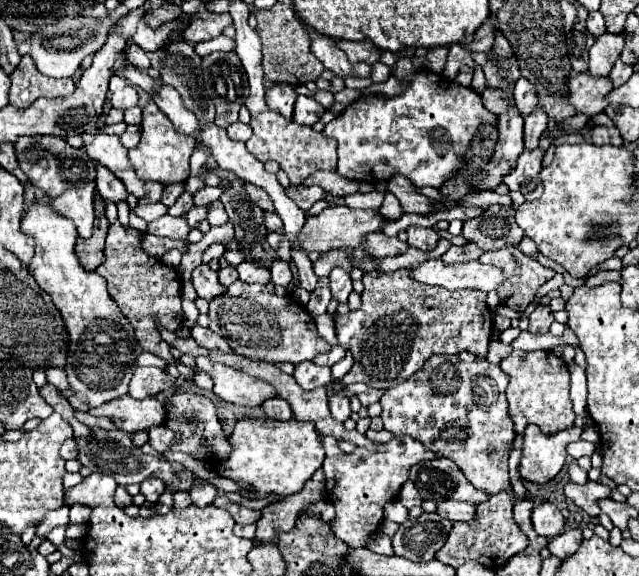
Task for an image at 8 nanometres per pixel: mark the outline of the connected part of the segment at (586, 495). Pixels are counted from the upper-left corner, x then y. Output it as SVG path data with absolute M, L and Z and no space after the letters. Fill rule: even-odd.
M568 481L564 485L564 495L568 499L572 499L588 515L600 515L600 509L596 507L596 501L602 499L602 497L610 497L610 487L606 487L598 481L588 481L584 485Z

